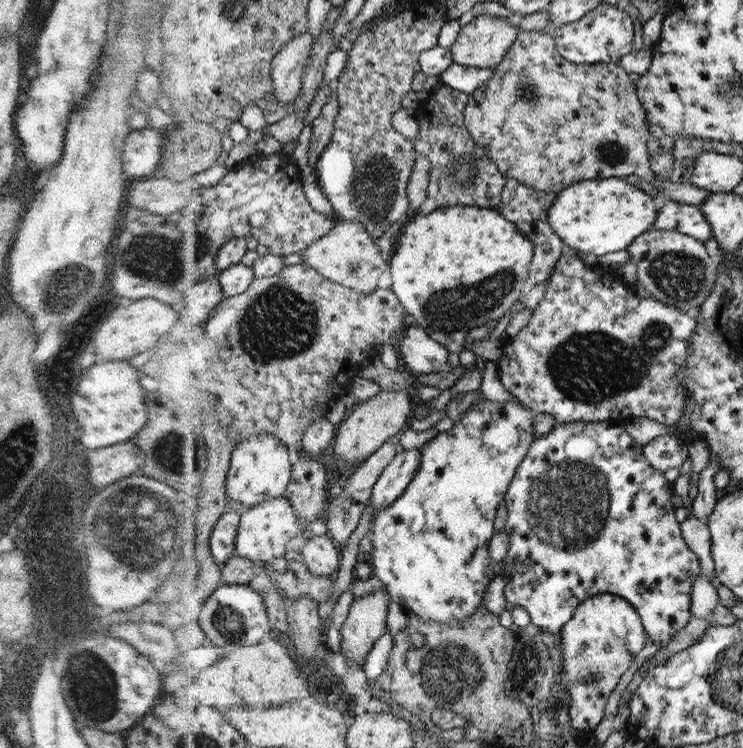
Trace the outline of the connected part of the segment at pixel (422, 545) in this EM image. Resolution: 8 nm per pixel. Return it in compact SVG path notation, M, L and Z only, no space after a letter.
M482 397L478 404L473 404L472 408L467 410L467 413L462 413L459 416L458 422L455 422L449 430L439 432L433 441L428 441L423 445L424 458L416 478L412 484L407 488L407 491L390 507L377 512L372 515L372 523L374 524L374 531L372 534L368 531L368 536L372 540L374 546L373 553L368 557L376 577L378 577L384 586L389 588L392 599L398 602L402 607L410 612L414 619L418 621L425 620L425 622L445 622L451 624L460 619L466 619L482 602L482 596L486 592L486 586L490 584L490 580L494 578L496 562L490 558L488 554L488 542L494 536L494 518L496 518L496 510L507 494L511 486L512 479L516 475L518 468L522 465L524 459L527 458L528 451L531 444L536 439L536 434L533 428L535 413L528 409L520 402L508 401L506 403L492 402L486 397Z

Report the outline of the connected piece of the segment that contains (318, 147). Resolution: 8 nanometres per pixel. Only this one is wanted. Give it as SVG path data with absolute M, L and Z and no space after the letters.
M332 93L330 102L324 107L322 116L314 120L314 136L311 142L310 160L317 168L321 156L335 139L337 116L340 114L339 96Z

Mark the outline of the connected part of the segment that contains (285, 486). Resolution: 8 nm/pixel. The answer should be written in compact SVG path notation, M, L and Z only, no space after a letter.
M257 434L238 444L227 482L229 498L252 508L261 502L287 496L294 470L290 451L288 445L273 434Z

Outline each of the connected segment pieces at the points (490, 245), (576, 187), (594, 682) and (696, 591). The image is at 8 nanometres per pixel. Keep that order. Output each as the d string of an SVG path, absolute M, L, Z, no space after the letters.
M475 205L438 207L428 216L416 216L406 230L390 258L387 282L403 300L411 319L428 331L432 340L446 346L456 362L463 349L464 340L471 330L484 326L490 320L499 321L508 308L521 298L522 282L528 276L532 263L532 242L515 227L512 221L498 210Z
M607 178L578 181L564 187L564 190L558 193L556 200L548 209L547 221L552 230L562 239L565 247L602 256L608 252L616 252L630 247L638 236L651 230L658 212L654 200L636 185L629 184L624 178Z
M602 593L584 600L559 631L561 668L564 668L562 688L570 695L567 715L573 728L588 732L600 724L610 692L646 644L642 623L628 601L621 596Z
M700 573L690 591L690 596L692 596L690 598L692 601L690 613L692 613L692 617L708 619L708 615L721 606L717 591L720 585L721 583L717 579L708 580L704 574Z

